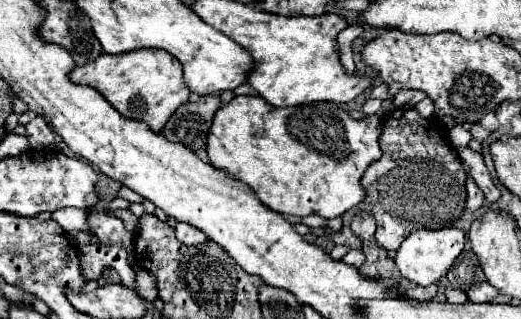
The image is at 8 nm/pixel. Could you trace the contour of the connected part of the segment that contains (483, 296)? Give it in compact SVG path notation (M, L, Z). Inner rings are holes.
M482 282L482 284L474 284L466 294L470 302L492 302L500 292L496 292L496 288L490 286L488 282Z

